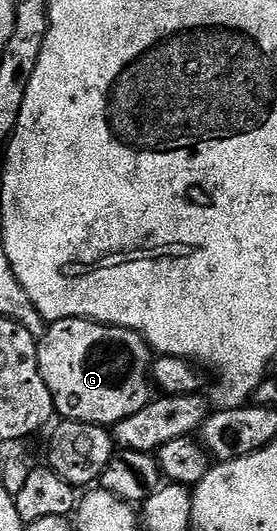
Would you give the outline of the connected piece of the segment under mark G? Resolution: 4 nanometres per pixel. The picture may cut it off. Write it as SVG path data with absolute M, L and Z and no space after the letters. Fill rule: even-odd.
M64 318L63 320L53 321L47 327L46 333L38 340L38 365L40 366L40 374L44 378L44 386L48 386L48 390L54 399L54 411L62 420L75 420L76 422L84 422L85 424L113 426L120 423L124 418L132 418L132 414L136 414L136 410L144 410L144 406L150 403L152 399L151 363L152 349L146 343L146 339L143 336L127 328L112 328L108 324L98 324L95 320Z

